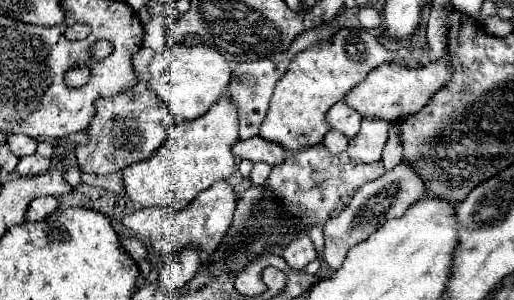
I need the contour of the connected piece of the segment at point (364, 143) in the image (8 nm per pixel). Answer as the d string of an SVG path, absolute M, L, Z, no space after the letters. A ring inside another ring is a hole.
M364 118L360 132L348 144L348 156L354 162L370 164L380 160L388 138L388 122L378 118Z

